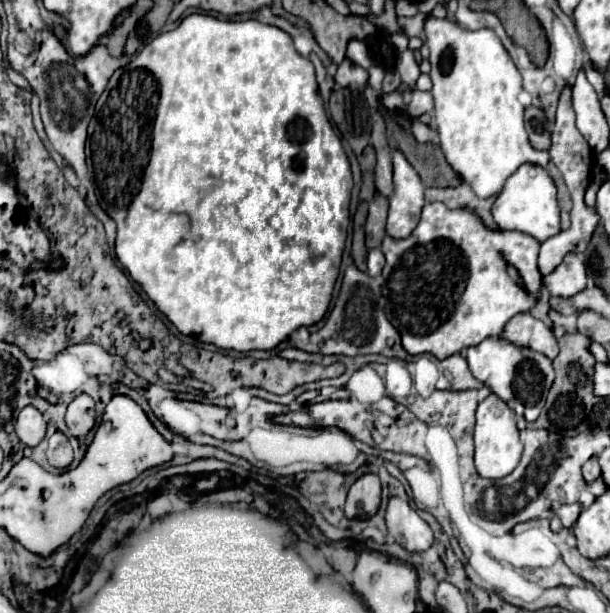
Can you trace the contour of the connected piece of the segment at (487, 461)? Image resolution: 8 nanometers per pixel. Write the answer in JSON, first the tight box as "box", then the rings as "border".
{"box":[475,395,523,479],"border":[[[489,395],[477,407],[477,425],[475,425],[475,467],[481,477],[501,479],[509,475],[521,461],[523,443],[519,441],[519,429],[515,423],[515,411],[507,407],[497,395]]]}

